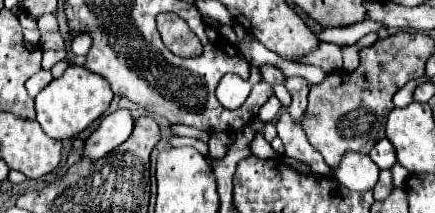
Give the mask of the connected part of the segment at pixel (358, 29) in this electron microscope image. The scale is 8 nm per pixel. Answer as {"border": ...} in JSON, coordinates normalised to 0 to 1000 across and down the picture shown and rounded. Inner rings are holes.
{"border":[[[839,94],[830,113],[811,113],[802,131],[747,131],[743,150],[729,160],[733,188],[743,197],[775,197],[779,216],[784,207],[816,207],[825,197],[839,160],[848,150],[871,150],[880,131],[880,117],[860,99]]]}

